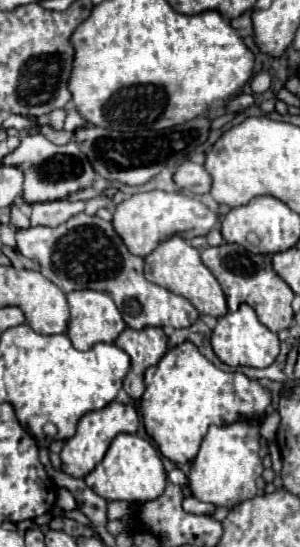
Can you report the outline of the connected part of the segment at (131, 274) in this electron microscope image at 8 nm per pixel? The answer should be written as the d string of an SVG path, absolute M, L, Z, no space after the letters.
M78 213L58 227L30 227L16 231L16 249L40 263L40 271L64 293L78 289L94 289L108 293L120 309L124 321L132 329L144 327L190 327L200 319L198 309L184 297L170 293L168 289L146 281L142 273L144 259L132 255L112 223L100 217Z

